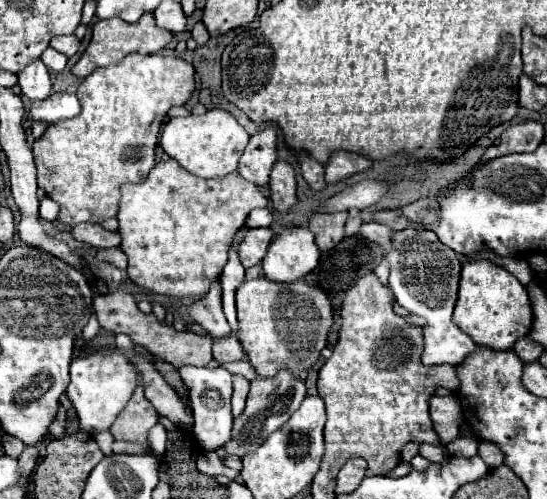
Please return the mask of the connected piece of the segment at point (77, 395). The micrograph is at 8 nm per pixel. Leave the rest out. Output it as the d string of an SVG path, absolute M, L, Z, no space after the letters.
M95 352L83 358L75 358L70 365L70 382L67 386L67 396L73 402L81 428L95 436L103 430L109 430L117 414L129 402L135 386L137 386L137 370L123 358L123 354L111 352Z

